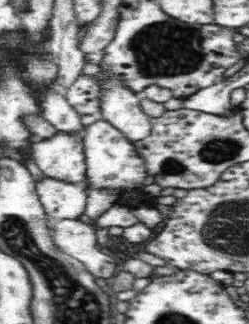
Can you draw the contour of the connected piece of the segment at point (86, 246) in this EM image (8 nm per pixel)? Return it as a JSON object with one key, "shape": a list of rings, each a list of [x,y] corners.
{"shape":[[[59,220],[51,223],[51,229],[57,247],[64,254],[80,260],[92,276],[108,281],[120,271],[114,259],[98,247],[92,225],[81,220]]]}

